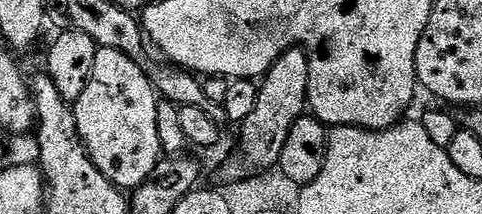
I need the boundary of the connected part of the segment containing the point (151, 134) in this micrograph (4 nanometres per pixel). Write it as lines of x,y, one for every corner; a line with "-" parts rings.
100,48
83,96
72,103
81,143
90,160
123,192
132,192
145,183
163,157
157,127
158,101
157,91
135,60
115,52
115,48

